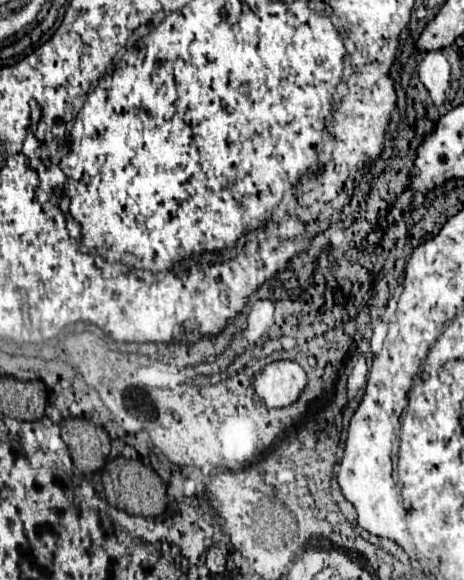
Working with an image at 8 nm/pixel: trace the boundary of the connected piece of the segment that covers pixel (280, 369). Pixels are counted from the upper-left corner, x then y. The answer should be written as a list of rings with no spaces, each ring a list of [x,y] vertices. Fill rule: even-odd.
[[[275,361],[255,375],[255,393],[267,407],[289,407],[307,389],[307,373],[295,361]]]

